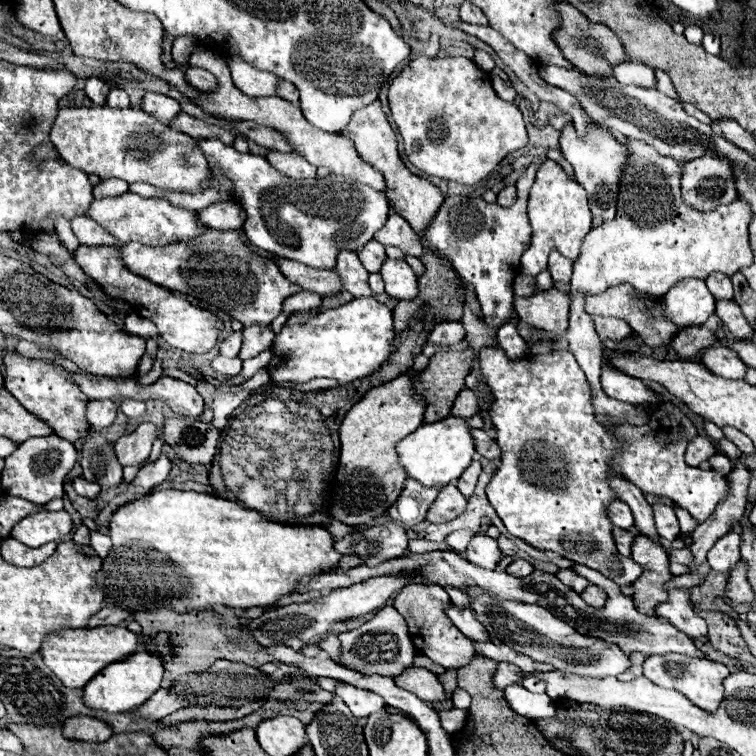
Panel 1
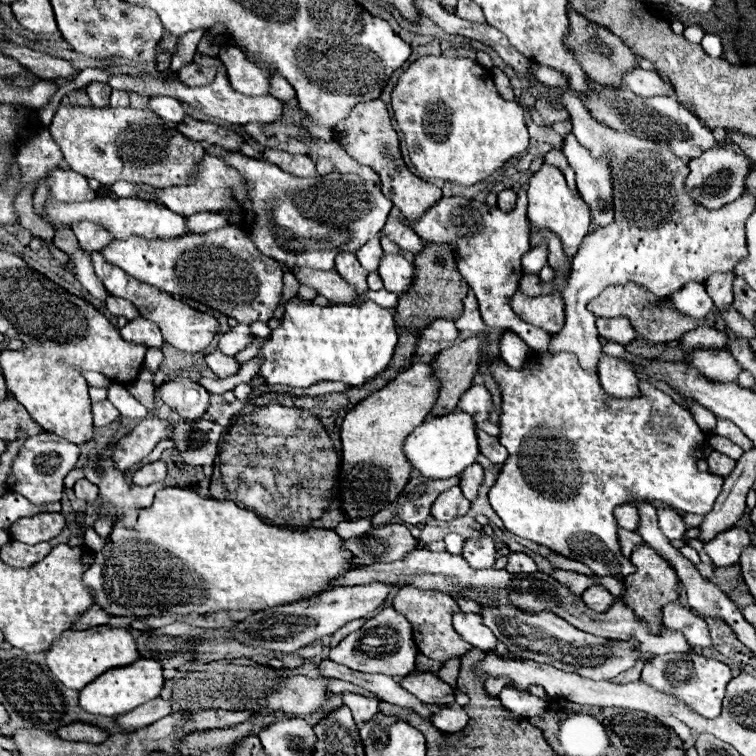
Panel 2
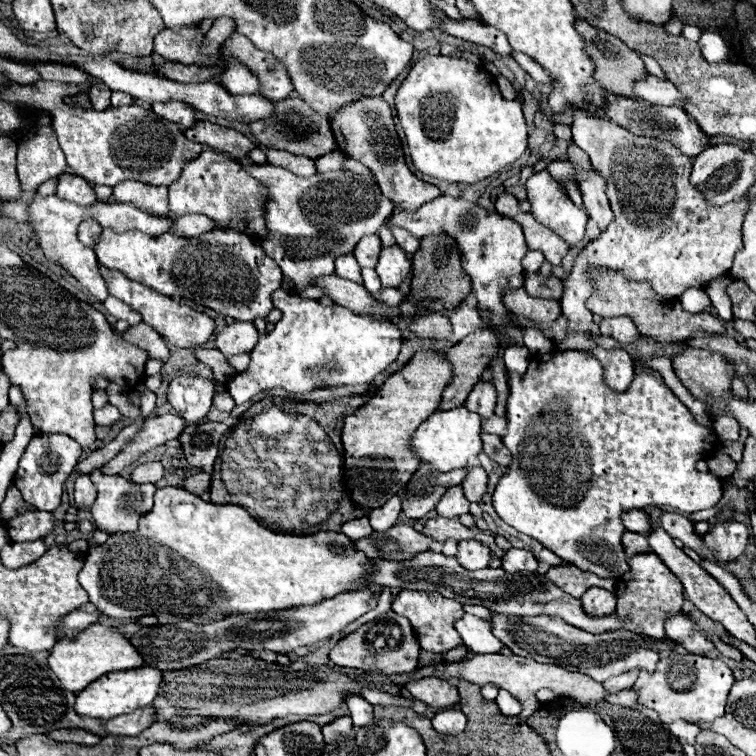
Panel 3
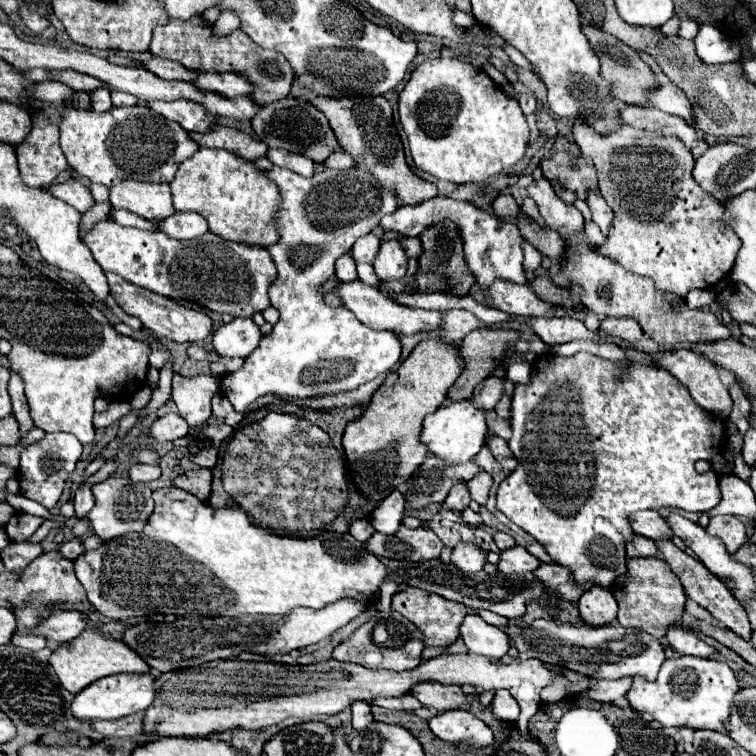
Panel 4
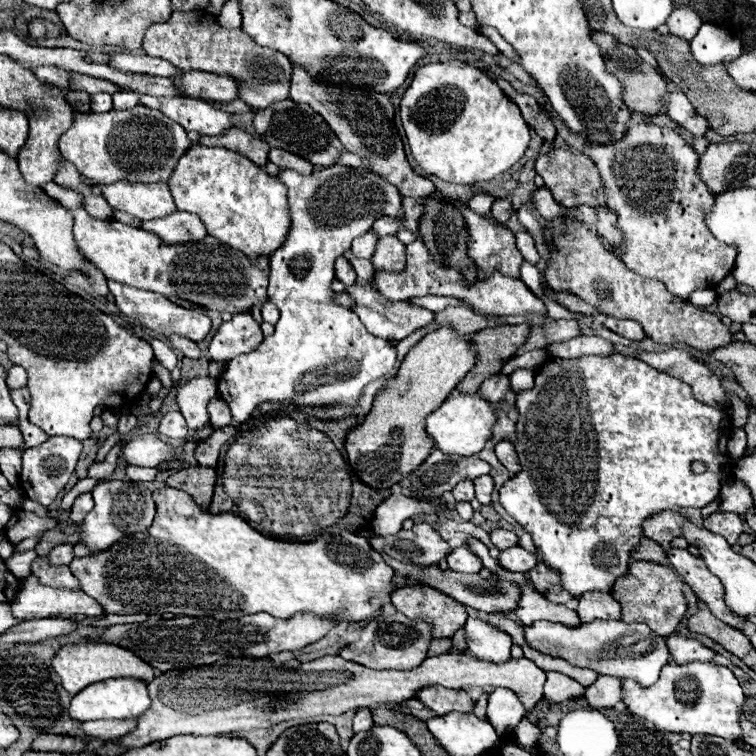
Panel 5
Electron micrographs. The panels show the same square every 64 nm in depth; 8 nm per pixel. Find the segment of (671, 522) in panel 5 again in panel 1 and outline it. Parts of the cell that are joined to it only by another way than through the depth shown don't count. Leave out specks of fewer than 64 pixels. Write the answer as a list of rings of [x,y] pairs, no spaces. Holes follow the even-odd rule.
[[[612,502],[608,506],[608,516],[612,520],[612,524],[616,528],[624,528],[624,530],[630,530],[634,526],[634,516],[632,516],[632,510],[628,504],[624,502]]]

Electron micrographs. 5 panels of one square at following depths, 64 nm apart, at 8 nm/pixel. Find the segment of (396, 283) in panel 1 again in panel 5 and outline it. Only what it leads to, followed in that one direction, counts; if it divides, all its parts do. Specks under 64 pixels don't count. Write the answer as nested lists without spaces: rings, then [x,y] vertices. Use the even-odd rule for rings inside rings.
[[[396,236],[378,238],[372,262],[374,262],[374,268],[400,270],[406,264],[406,246]]]

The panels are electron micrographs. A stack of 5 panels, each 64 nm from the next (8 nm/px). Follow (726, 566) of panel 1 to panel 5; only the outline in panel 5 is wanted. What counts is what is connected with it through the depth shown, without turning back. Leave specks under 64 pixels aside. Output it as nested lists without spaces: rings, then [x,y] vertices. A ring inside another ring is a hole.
[[[714,512],[708,518],[704,518],[704,528],[724,536],[730,544],[736,546],[738,536],[742,534],[742,518],[736,512]]]

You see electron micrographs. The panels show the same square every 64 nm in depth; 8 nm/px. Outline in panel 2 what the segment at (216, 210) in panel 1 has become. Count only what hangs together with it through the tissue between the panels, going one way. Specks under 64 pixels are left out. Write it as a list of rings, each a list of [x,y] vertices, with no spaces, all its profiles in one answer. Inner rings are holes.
[[[200,212],[186,218],[186,228],[190,234],[206,234],[210,230],[218,230],[228,226],[228,216],[216,216],[214,212]]]

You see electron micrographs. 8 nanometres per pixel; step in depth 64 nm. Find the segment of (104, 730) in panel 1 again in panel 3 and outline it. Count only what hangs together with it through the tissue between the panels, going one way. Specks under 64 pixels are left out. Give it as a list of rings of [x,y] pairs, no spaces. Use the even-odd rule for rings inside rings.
[[[74,728],[72,732],[48,732],[48,736],[56,742],[78,742],[78,744],[86,744],[86,746],[94,746],[100,740],[100,736],[78,730],[78,728]]]

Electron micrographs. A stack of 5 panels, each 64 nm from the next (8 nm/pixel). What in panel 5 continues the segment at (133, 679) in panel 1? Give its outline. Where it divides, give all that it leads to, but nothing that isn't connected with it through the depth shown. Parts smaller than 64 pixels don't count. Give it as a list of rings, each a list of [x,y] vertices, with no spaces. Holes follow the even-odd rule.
[[[104,680],[96,682],[84,690],[80,690],[68,708],[70,718],[86,722],[86,720],[126,720],[126,718],[138,718],[144,714],[150,706],[148,690],[144,682],[138,680]]]

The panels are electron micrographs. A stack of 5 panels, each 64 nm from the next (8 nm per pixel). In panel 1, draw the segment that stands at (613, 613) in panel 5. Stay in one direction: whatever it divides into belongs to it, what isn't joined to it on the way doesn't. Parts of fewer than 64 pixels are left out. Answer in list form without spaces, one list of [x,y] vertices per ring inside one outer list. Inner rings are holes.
[[[588,586],[582,594],[582,600],[588,604],[588,606],[592,606],[592,608],[604,608],[604,604],[606,604],[606,600],[608,600],[608,596],[606,596],[606,592],[602,590],[602,588],[598,588],[598,586]]]

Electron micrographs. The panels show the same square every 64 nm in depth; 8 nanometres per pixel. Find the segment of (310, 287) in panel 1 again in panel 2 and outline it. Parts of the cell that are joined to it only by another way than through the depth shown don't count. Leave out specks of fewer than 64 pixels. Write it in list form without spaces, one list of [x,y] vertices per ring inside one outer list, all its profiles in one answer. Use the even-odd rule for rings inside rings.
[[[294,270],[294,276],[298,278],[300,284],[308,284],[314,290],[318,290],[320,296],[328,298],[332,304],[348,304],[348,306],[356,306],[360,302],[364,302],[364,298],[344,280],[340,278],[340,274],[336,270],[328,270],[328,272],[320,272],[320,270]]]

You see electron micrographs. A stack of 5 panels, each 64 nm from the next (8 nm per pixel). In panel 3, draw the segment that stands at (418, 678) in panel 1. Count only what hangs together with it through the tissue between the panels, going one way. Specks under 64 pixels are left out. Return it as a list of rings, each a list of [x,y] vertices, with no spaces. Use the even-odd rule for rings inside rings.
[[[414,680],[412,684],[408,684],[406,690],[412,694],[412,698],[438,710],[454,708],[460,702],[458,688],[442,680]]]

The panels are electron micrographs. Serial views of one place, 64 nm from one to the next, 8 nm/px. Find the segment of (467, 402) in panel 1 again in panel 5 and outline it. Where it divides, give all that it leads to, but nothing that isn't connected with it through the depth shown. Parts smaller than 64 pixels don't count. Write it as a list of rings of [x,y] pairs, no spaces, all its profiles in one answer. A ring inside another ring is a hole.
[[[494,374],[490,376],[482,386],[480,386],[480,396],[484,396],[490,404],[496,404],[500,400],[504,400],[506,392],[510,390],[510,376],[504,374]]]

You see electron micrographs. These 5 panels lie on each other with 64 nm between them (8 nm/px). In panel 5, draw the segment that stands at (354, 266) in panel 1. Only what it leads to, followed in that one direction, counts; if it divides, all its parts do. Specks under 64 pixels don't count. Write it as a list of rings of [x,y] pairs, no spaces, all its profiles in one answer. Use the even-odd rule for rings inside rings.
[[[342,256],[336,260],[336,280],[344,282],[346,286],[352,286],[356,282],[356,272],[354,272],[352,264]]]

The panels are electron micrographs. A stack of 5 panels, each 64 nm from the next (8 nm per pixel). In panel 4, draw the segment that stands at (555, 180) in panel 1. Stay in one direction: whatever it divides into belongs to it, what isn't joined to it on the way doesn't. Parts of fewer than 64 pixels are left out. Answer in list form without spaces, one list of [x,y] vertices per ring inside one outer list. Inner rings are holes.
[[[540,180],[540,182],[532,182],[528,186],[528,196],[538,204],[540,216],[544,218],[546,226],[562,232],[562,236],[570,236],[576,234],[584,228],[584,218],[580,214],[580,210],[576,210],[570,204],[564,204],[552,190],[552,186],[548,184],[548,180]],[[522,240],[522,250],[524,250],[524,268],[536,270],[540,266],[540,260],[542,260],[538,250],[534,250],[534,246],[528,240]]]

